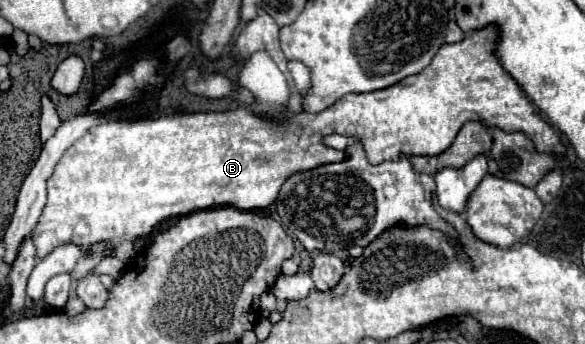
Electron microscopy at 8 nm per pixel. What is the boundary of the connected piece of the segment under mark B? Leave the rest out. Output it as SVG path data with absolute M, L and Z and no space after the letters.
M494 26L474 30L472 34L466 34L462 42L444 44L430 62L430 66L426 66L420 74L408 76L394 86L368 94L348 94L320 114L290 114L290 118L282 124L262 120L250 110L188 116L168 110L156 120L98 124L88 130L80 140L76 140L72 148L68 148L68 152L56 166L52 178L48 180L48 200L32 232L36 252L40 258L46 258L60 244L76 242L90 248L100 240L108 240L112 242L114 256L128 264L136 256L132 246L134 238L149 236L154 227L170 216L184 216L196 210L216 208L224 204L238 210L264 210L276 202L282 184L292 174L348 160L348 154L344 150L324 146L322 138L328 134L340 134L360 140L366 150L368 162L380 164L384 160L396 160L400 152L404 156L440 154L452 144L464 122L480 120L488 128L524 132L536 144L538 152L562 154L566 146L562 144L558 132L540 118L536 106L504 72L498 58L494 56L496 42L498 32Z

